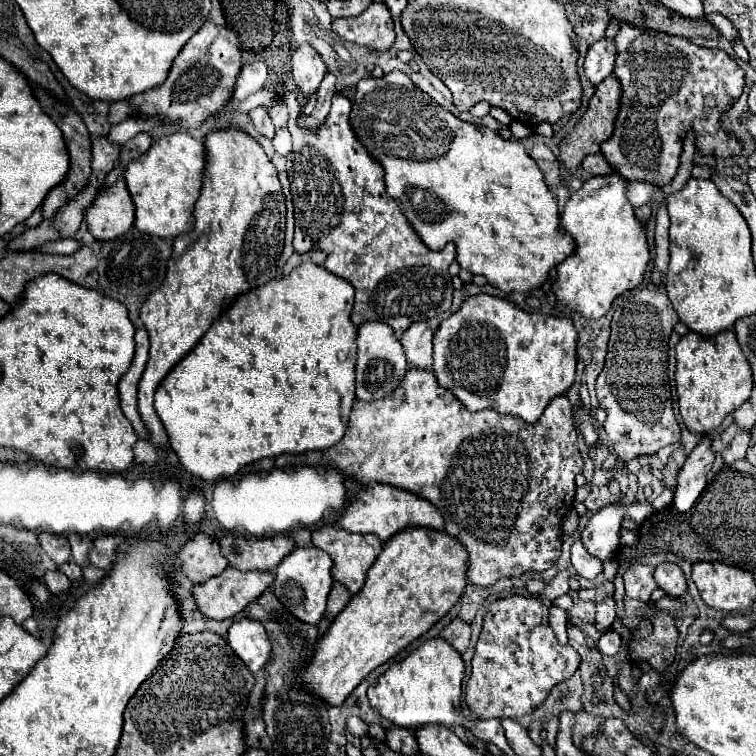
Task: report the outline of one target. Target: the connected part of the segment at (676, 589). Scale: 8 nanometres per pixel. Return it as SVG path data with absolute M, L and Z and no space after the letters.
M662 563L656 567L656 573L654 573L654 579L658 583L660 589L664 589L664 593L668 597L682 597L686 593L686 579L684 579L684 573L678 565L674 563Z

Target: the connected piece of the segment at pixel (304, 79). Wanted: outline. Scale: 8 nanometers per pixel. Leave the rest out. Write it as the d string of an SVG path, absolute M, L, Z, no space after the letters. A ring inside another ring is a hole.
M302 45L292 55L292 73L300 91L312 95L318 91L320 81L326 75L326 65L310 45Z

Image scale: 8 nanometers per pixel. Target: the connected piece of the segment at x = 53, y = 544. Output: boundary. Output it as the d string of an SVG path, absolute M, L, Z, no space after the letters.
M40 533L40 545L42 549L48 553L48 557L52 561L56 561L58 565L64 565L70 559L70 543L66 535L52 535L52 533Z

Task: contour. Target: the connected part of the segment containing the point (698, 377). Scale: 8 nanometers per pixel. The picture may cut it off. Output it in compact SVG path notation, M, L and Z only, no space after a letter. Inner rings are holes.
M732 329L710 337L690 331L678 341L676 359L676 391L680 415L690 431L700 435L714 431L726 415L748 401L752 391L752 371Z

